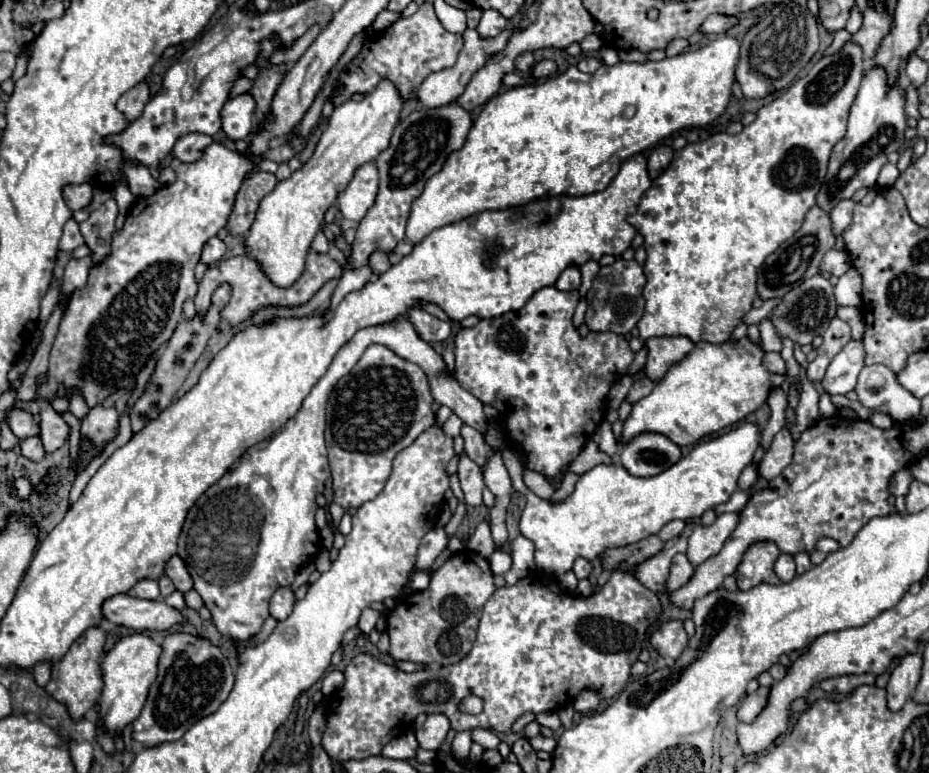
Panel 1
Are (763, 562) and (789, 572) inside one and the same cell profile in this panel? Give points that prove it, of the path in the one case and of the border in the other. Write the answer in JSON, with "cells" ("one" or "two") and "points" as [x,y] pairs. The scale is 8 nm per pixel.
{"cells":"two","points":[[782,554],[779,555],[779,558],[777,559],[777,561],[775,561],[774,564],[775,573],[782,582]]}

